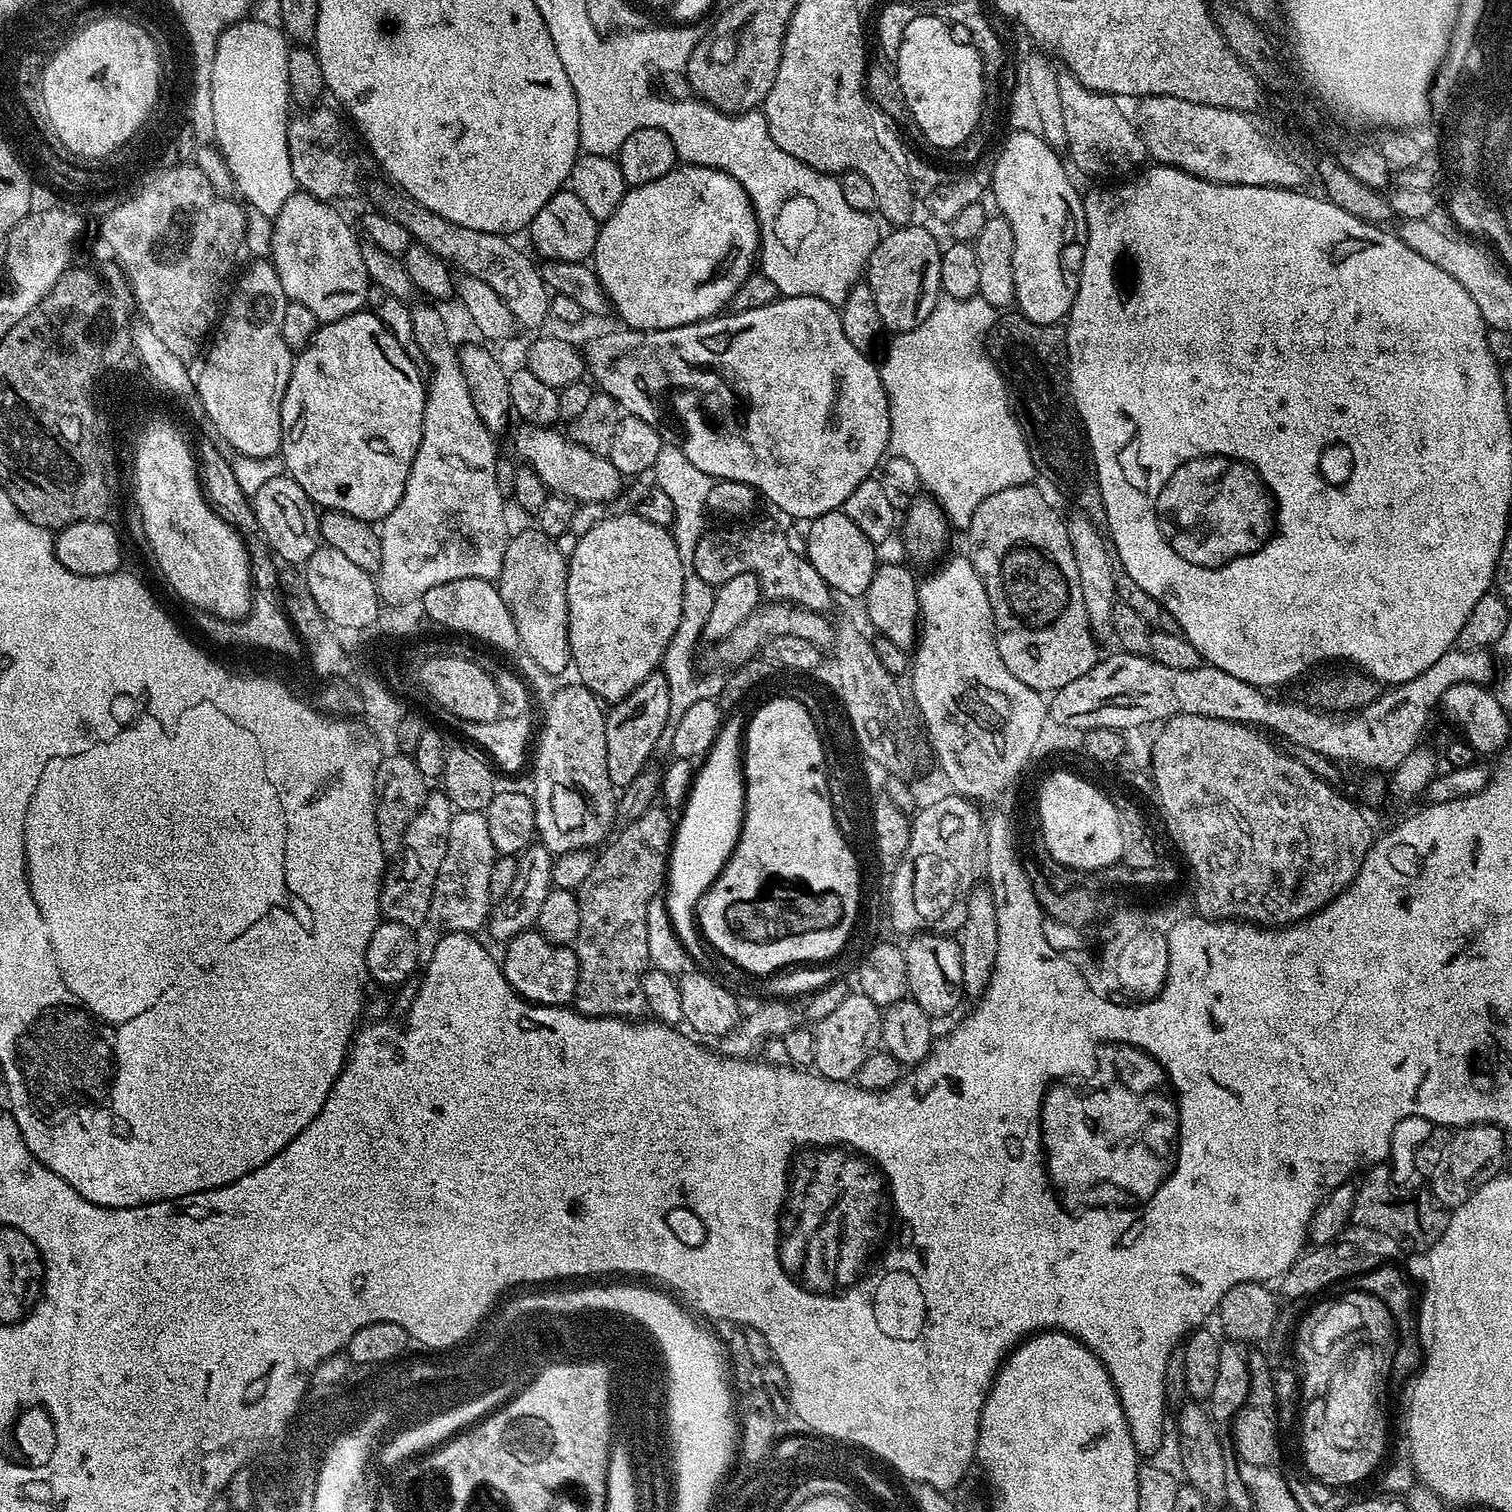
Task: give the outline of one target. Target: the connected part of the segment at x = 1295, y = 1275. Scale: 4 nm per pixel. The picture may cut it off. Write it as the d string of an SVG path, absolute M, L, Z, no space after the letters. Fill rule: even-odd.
M1352 1228L1347 1231L1346 1238L1350 1240L1348 1245L1344 1243L1321 1245L1313 1249L1314 1252L1310 1253L1311 1251L1309 1251L1301 1255L1298 1261L1292 1265L1291 1270L1285 1273L1282 1282L1289 1299L1307 1299L1306 1296L1310 1296L1348 1276L1349 1278L1357 1276L1362 1272L1371 1271L1383 1263L1397 1259L1400 1244L1394 1236L1372 1231L1369 1228Z

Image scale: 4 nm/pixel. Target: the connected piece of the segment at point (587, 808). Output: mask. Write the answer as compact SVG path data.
M579 682L558 689L544 712L544 729L539 729L534 744L530 795L536 811L536 836L553 854L595 849L595 844L603 845L609 839L612 823L617 823L618 792L606 770L605 715L601 701Z

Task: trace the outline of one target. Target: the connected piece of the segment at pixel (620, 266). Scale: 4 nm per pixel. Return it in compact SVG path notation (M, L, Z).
M701 164L677 166L654 182L629 187L625 191L624 197L620 199L620 205L614 210L614 214L610 214L607 220L599 225L599 229L596 248L590 257L591 263L594 265L604 292L608 296L609 305L613 309L616 307L617 314L625 320L623 323L627 327L635 328L638 332L686 326L694 322L709 320L712 316L721 315L731 305L738 286L742 286L742 282L746 282L746 278L752 275L758 264L760 227L756 221L756 211L752 208L746 190L730 174L717 168L703 168Z

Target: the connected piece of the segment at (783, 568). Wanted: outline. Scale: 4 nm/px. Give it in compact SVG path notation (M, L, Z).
M760 524L744 526L724 526L728 528L709 527L698 538L698 546L694 546L694 558L690 562L691 571L702 582L719 586L736 574L743 571L756 572L763 592L763 599L768 602L783 602L800 605L811 611L827 613L834 593L828 583L814 570L807 555L799 556L789 549L783 531L776 528L763 528Z

